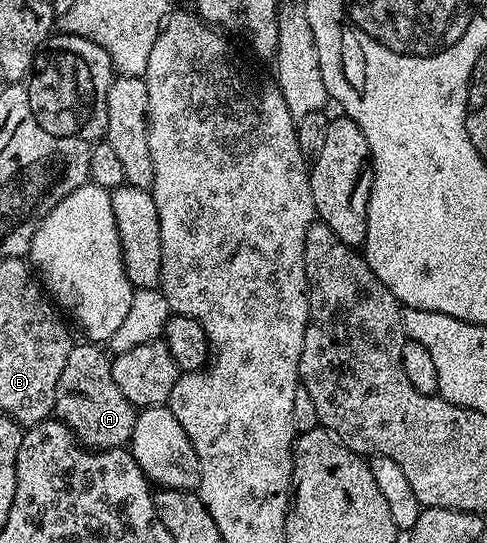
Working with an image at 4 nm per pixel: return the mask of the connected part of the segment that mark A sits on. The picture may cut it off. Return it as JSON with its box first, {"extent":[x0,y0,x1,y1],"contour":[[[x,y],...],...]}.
{"extent":[54,344,136,450],"contour":[[[74,344],[71,352],[68,353],[67,364],[60,374],[59,383],[56,384],[54,414],[58,421],[64,423],[77,436],[83,446],[92,450],[117,450],[129,443],[134,431],[136,408],[127,400],[124,392],[120,392],[116,380],[112,380],[111,359],[108,357],[107,351],[98,344],[85,345]]]}

